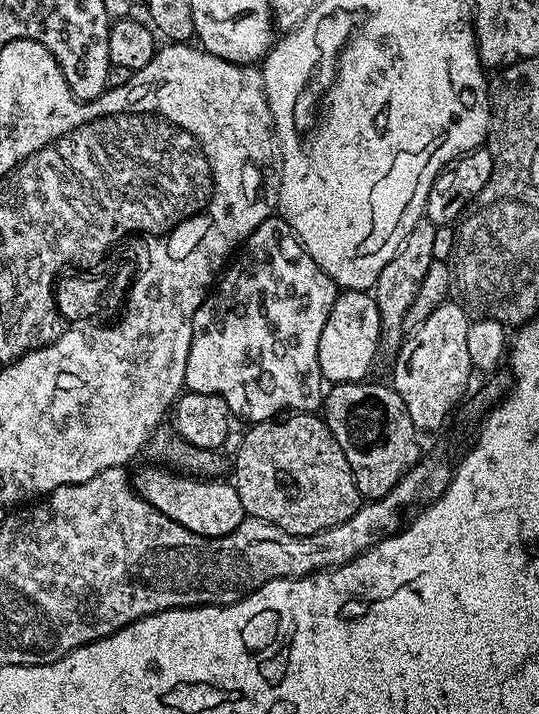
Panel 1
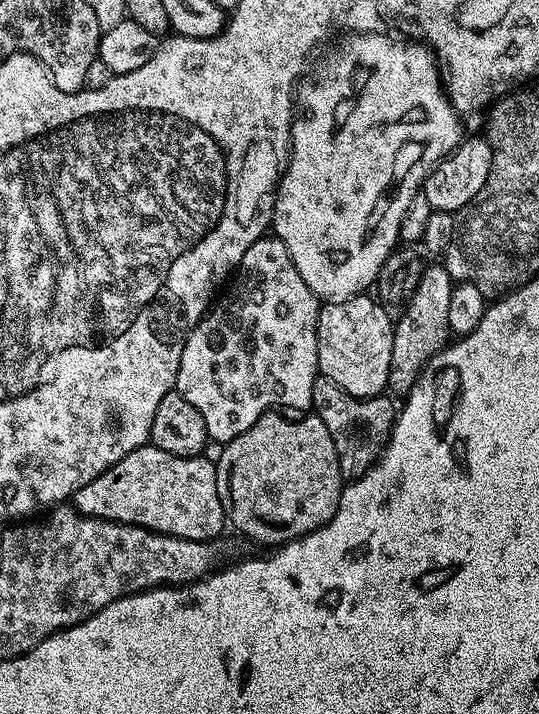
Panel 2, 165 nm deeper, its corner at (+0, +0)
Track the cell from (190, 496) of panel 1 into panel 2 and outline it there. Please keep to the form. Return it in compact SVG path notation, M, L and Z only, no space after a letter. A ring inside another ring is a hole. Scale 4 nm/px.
M155 446L139 448L94 478L94 482L82 486L74 497L74 507L82 516L96 516L99 520L113 520L119 524L136 524L151 532L187 540L215 541L224 524L226 528L226 500L222 495L217 465L204 459L203 455L175 456Z

